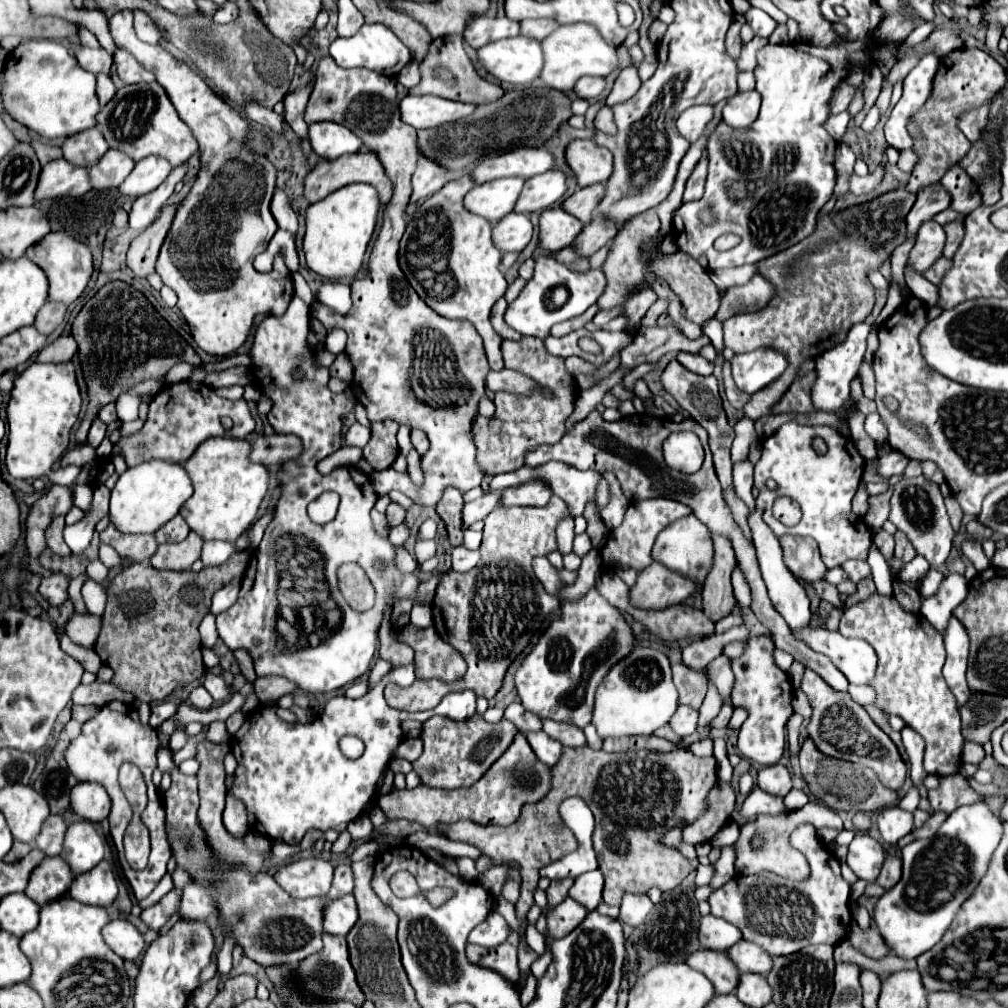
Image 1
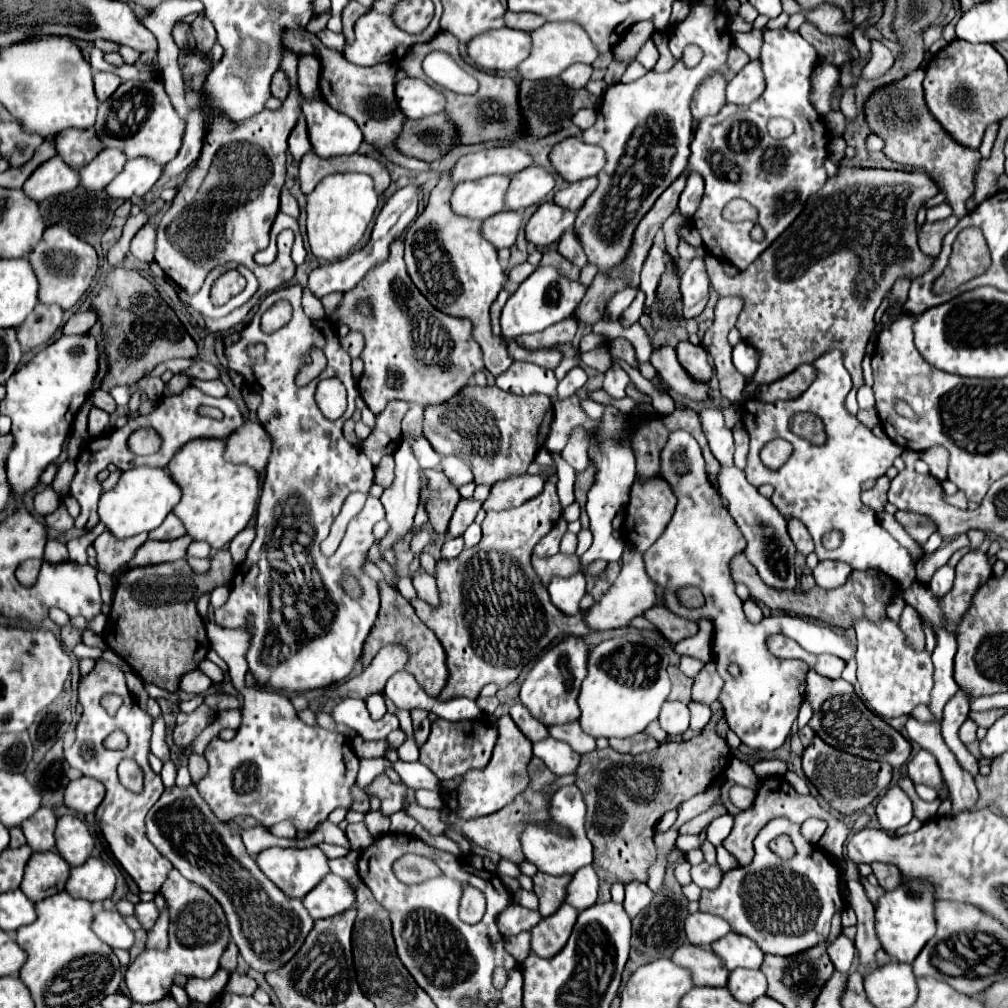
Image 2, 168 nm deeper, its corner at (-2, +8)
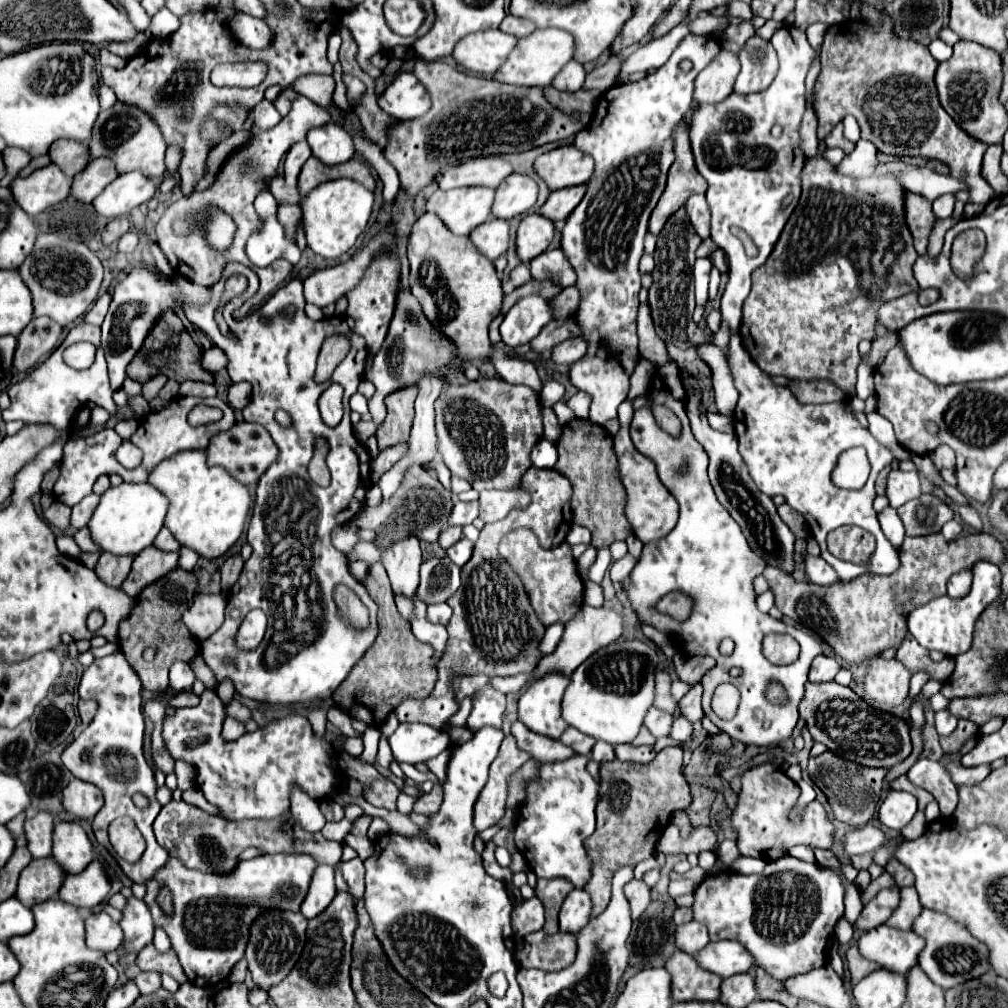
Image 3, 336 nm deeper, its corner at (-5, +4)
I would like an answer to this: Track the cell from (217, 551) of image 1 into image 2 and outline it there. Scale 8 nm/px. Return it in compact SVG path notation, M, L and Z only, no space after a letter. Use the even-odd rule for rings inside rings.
M194 541L188 547L188 557L208 557L210 555L210 545L204 541Z

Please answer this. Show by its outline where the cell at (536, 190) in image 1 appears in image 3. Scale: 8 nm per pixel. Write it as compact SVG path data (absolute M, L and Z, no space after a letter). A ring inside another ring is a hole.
M523 173L509 175L499 187L493 203L493 217L511 219L515 215L527 213L539 195L539 185L535 179Z

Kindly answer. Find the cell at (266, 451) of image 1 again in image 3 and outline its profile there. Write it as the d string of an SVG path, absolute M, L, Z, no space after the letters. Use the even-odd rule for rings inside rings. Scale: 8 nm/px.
M247 421L235 423L231 431L221 431L219 435L215 435L215 439L211 439L211 447L207 447L207 459L211 465L225 467L227 471L231 471L231 475L235 475L235 479L247 485L255 485L267 471L267 467L277 459L277 455L277 447L267 429L263 425Z

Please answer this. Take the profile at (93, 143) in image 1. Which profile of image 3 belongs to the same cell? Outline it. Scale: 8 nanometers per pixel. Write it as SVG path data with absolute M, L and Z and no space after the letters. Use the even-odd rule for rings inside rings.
M59 139L51 145L49 149L49 155L53 159L55 165L61 167L61 171L67 175L67 177L73 177L77 175L79 171L83 171L91 157L89 157L89 147L85 143L79 143L79 141L73 141L73 139Z

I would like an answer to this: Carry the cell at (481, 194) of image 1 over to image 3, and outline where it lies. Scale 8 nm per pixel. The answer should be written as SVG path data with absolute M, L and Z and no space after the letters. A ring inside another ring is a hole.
M459 187L451 191L435 191L427 201L427 211L437 213L443 223L457 235L469 235L477 225L491 217L495 189L491 187Z

